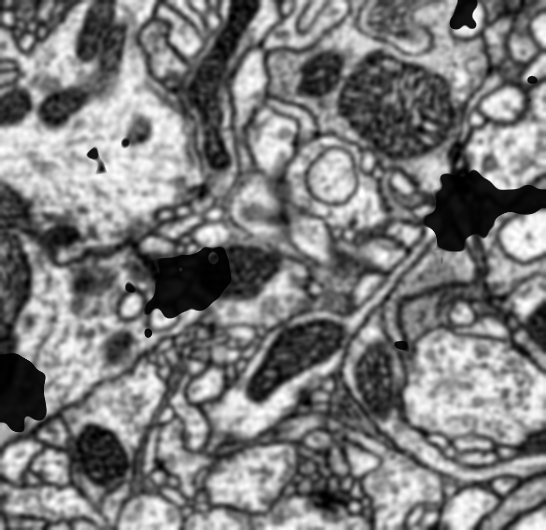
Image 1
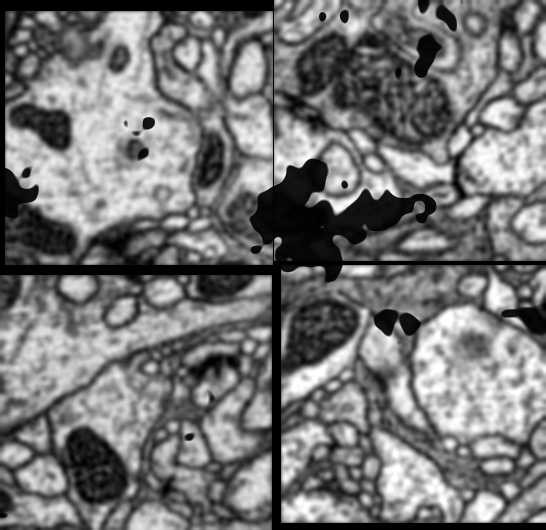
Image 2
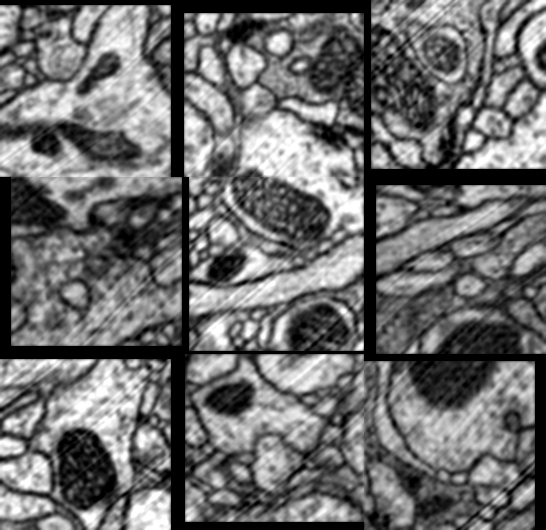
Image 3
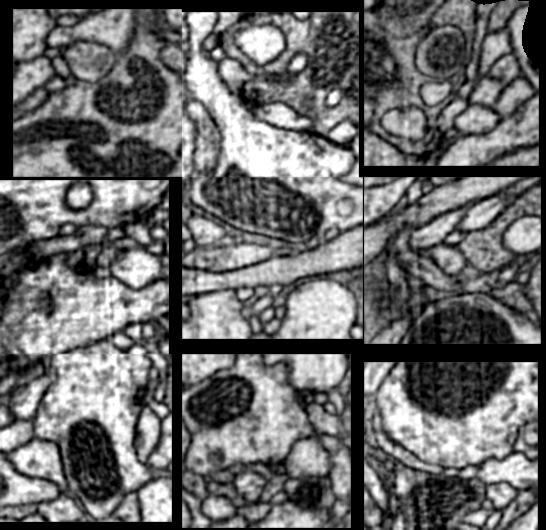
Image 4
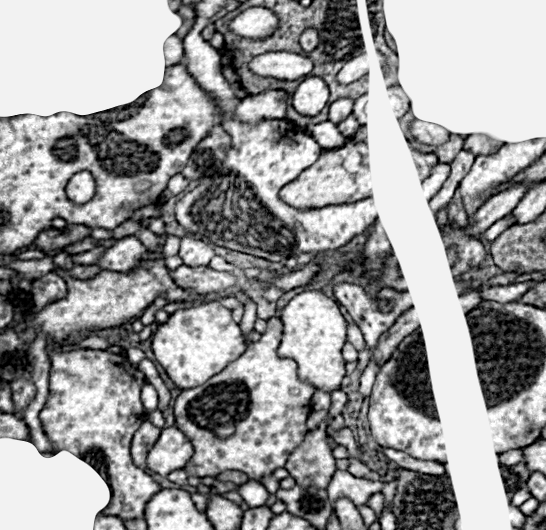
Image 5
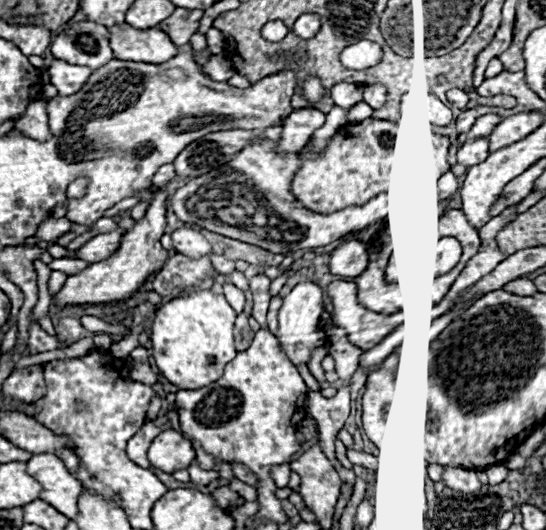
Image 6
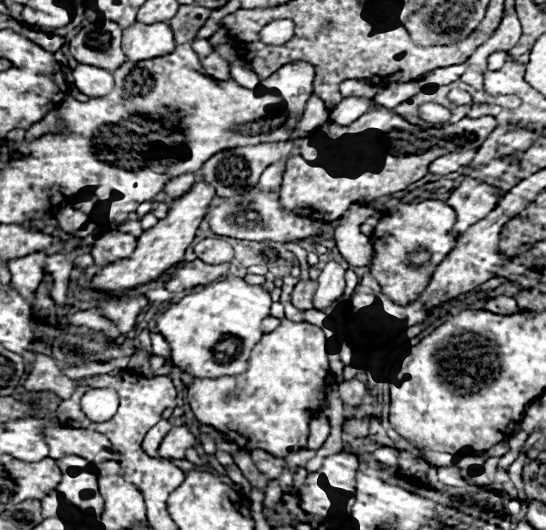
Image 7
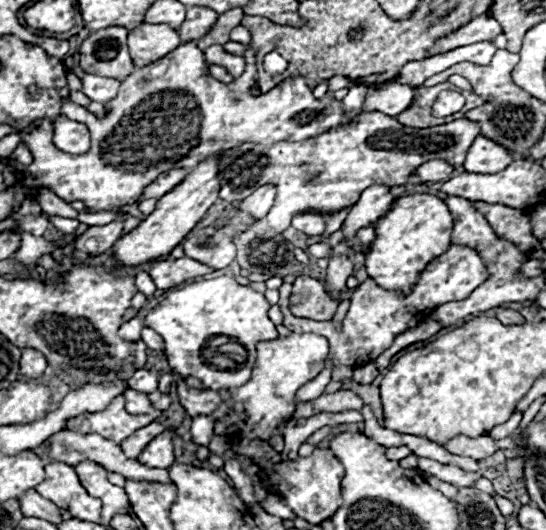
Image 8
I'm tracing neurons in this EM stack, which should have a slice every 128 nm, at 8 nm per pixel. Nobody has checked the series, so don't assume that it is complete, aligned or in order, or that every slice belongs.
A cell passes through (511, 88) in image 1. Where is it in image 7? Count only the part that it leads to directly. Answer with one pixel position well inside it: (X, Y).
(450, 163)

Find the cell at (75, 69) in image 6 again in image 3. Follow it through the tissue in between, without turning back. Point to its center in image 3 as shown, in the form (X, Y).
(59, 57)

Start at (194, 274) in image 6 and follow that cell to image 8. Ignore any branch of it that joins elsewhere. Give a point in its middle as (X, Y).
(169, 274)

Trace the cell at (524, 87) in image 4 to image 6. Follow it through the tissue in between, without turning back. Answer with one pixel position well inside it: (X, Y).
(513, 128)

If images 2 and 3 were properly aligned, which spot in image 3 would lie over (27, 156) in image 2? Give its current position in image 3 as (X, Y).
(7, 150)

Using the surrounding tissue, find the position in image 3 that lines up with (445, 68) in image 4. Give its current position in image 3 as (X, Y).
(450, 73)

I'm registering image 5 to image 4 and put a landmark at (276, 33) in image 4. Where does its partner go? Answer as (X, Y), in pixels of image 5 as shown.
(278, 22)

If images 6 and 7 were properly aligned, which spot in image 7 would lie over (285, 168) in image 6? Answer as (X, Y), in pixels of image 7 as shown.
(286, 175)

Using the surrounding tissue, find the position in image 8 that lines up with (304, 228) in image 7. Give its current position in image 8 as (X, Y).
(305, 229)

